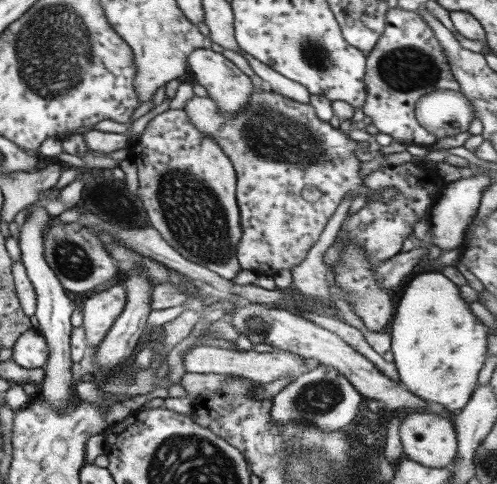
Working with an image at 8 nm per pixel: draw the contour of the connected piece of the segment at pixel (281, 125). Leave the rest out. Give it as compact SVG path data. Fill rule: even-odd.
M272 89L268 92L253 92L249 98L248 106L236 114L234 118L232 116L224 116L220 114L216 102L212 102L213 98L210 97L198 97L197 95L192 97L189 101L186 101L185 107L182 109L188 116L188 122L192 122L201 133L210 135L216 139L216 142L222 147L222 150L226 153L226 156L232 161L235 171L237 172L237 189L236 198L237 205L240 209L240 222L242 224L243 236L239 238L237 244L236 257L239 260L240 266L244 270L254 270L258 275L274 276L278 274L280 270L293 269L298 266L301 262L304 262L308 251L312 249L318 239L321 237L322 231L325 229L328 221L331 220L336 209L341 206L341 202L344 196L352 196L352 200L357 194L365 194L366 201L370 199L371 194L369 188L364 182L364 177L360 175L360 159L356 158L356 150L358 148L365 148L368 146L367 143L360 143L348 136L348 132L345 133L341 129L334 128L328 122L322 122L316 116L315 109L311 104L302 104L302 102L296 102L287 96L278 94Z

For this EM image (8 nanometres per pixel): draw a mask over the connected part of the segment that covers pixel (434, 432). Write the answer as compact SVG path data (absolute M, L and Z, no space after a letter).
M418 411L401 418L399 435L406 459L418 462L428 468L446 468L452 466L458 453L457 432L454 422L437 413Z

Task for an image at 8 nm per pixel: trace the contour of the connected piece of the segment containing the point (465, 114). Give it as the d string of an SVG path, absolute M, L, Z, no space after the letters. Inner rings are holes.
M438 88L417 101L417 122L437 139L468 131L476 117L470 100L459 90Z

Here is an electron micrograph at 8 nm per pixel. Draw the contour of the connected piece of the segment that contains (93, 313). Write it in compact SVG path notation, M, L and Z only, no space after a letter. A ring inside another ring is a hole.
M122 285L96 293L83 302L83 326L88 346L98 346L114 321L123 312L127 301L127 292Z

